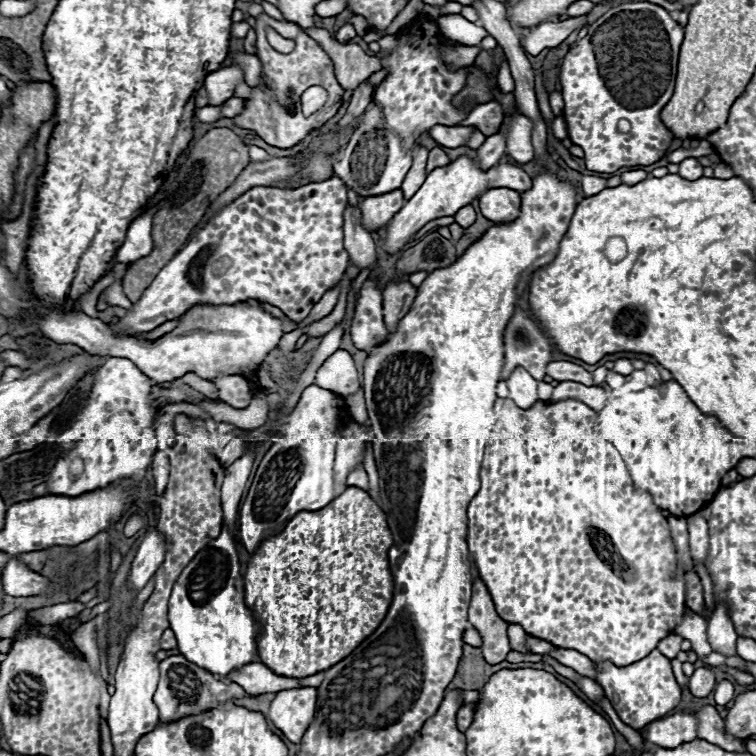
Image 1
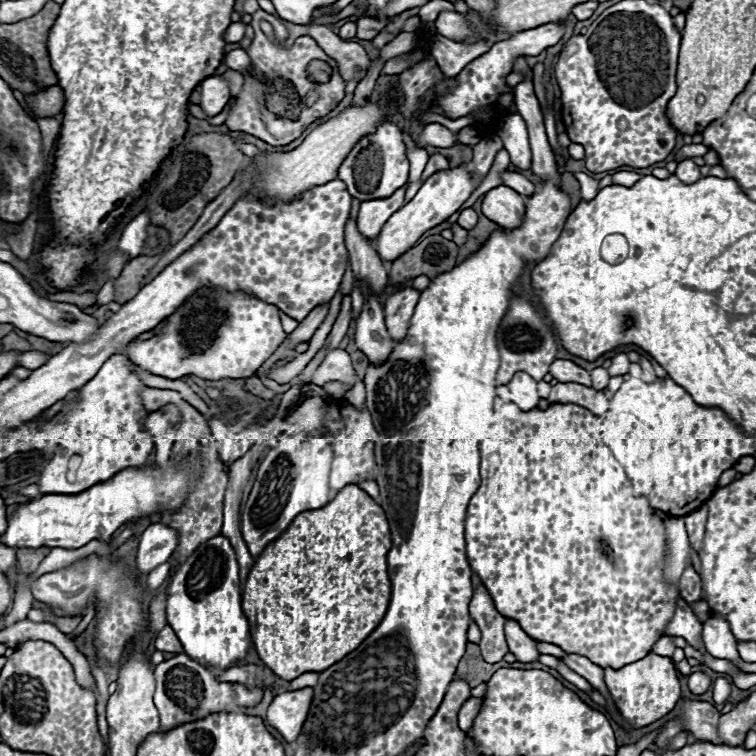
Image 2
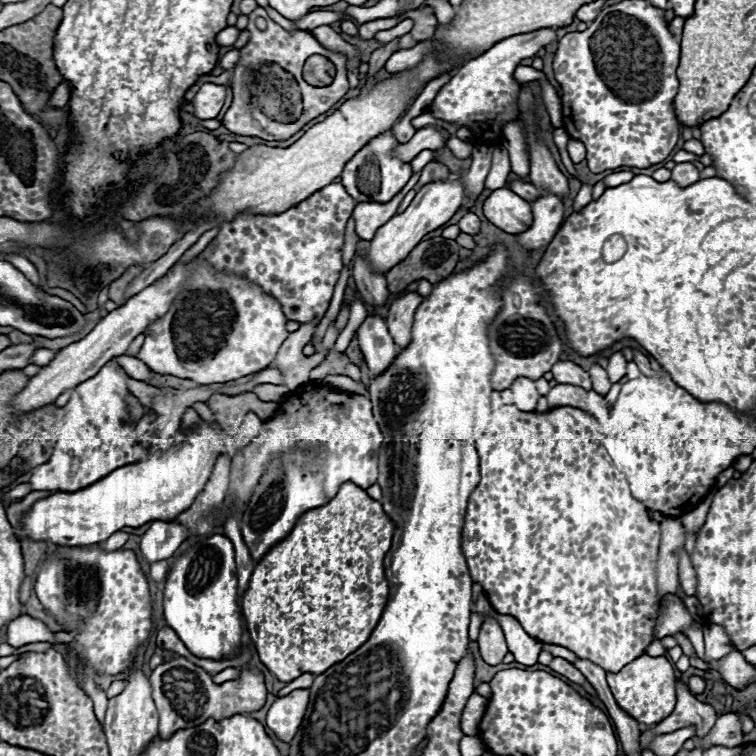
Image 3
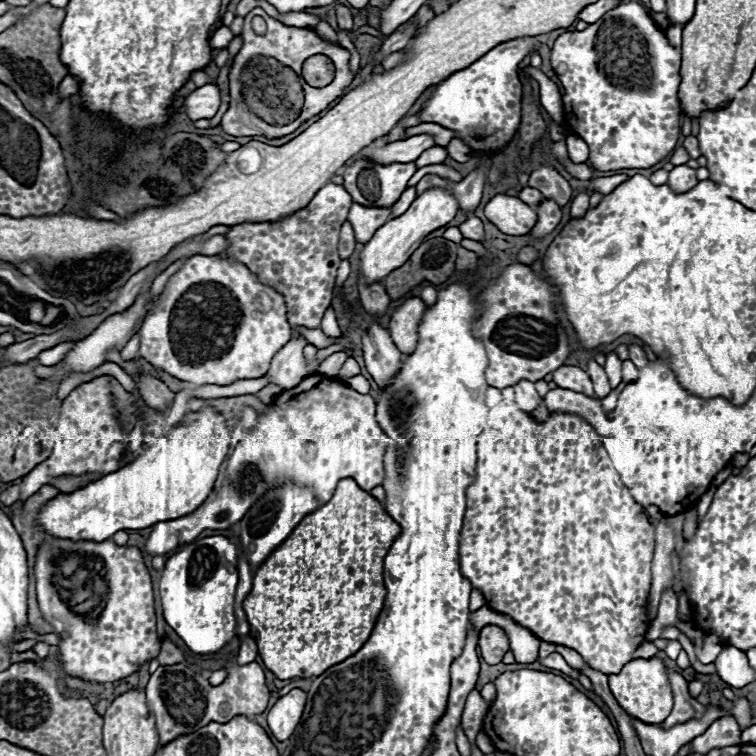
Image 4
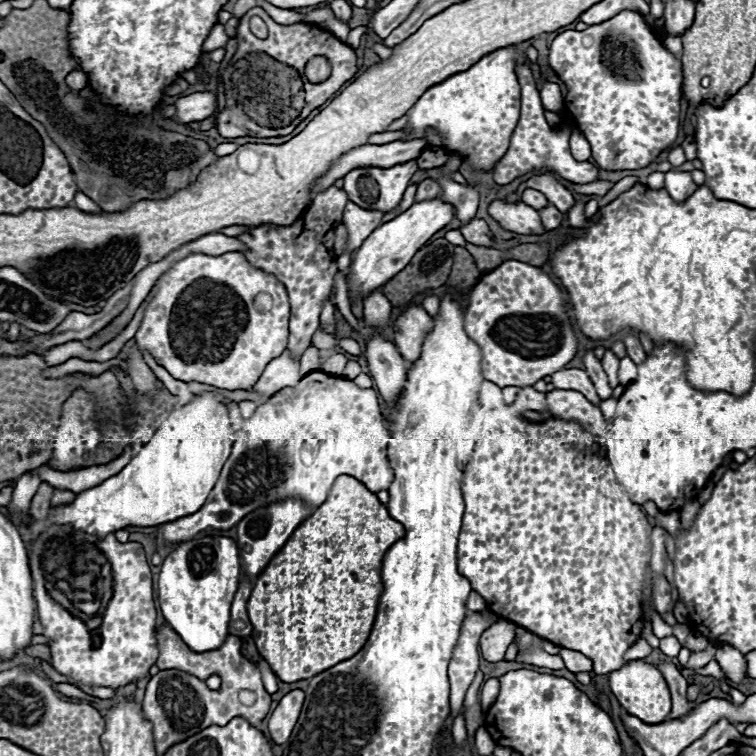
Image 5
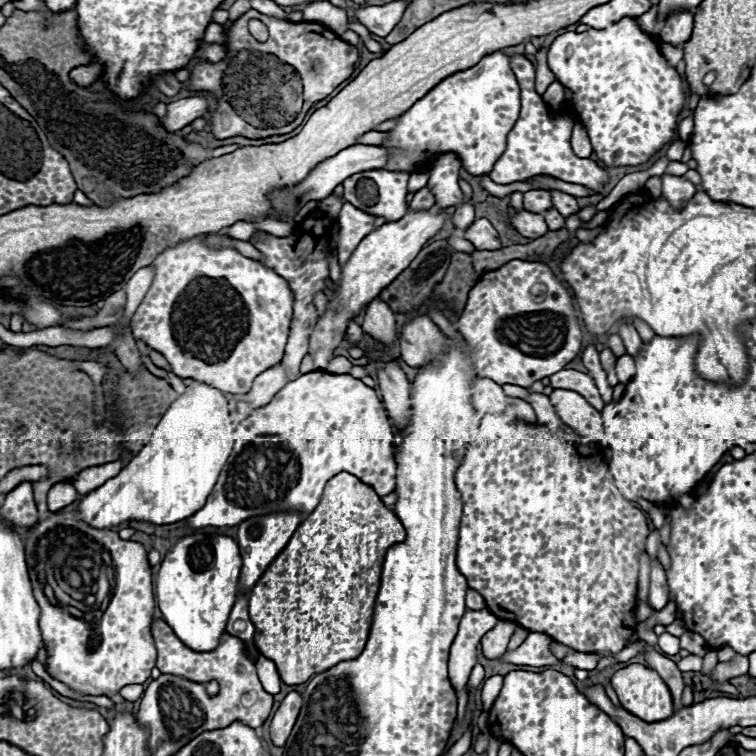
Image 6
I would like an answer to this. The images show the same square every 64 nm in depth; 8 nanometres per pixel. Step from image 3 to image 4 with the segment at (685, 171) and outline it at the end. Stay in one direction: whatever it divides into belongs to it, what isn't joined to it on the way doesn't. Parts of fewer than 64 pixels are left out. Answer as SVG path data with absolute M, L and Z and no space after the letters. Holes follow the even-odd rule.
M674 166L668 172L668 186L676 192L676 194L684 194L688 190L692 190L698 184L696 180L696 170L688 168L688 166Z

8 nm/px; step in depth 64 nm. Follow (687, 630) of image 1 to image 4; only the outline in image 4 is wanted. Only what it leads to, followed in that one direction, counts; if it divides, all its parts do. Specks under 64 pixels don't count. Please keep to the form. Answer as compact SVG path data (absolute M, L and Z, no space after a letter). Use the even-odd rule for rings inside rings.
M664 588L660 596L660 606L658 606L658 616L652 620L646 640L656 640L660 638L660 630L664 626L676 626L678 624L678 596L674 594L672 588Z

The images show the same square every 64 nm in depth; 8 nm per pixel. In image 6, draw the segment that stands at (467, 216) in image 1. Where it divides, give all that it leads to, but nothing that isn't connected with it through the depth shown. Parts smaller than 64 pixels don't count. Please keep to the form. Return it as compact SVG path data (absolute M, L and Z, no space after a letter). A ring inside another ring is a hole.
M486 218L476 220L464 232L464 238L468 238L476 246L476 250L500 250L502 248L498 232L494 230L494 226Z

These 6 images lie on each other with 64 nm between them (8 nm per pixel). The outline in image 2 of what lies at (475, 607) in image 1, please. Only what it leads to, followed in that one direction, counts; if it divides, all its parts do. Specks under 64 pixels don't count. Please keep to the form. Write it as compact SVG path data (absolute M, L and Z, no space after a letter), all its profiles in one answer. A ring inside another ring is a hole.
M484 586L474 592L474 598L470 602L470 616L482 630L482 658L490 664L500 662L508 654L508 644L504 638L504 616L496 614L496 608L492 606L492 600L488 598Z

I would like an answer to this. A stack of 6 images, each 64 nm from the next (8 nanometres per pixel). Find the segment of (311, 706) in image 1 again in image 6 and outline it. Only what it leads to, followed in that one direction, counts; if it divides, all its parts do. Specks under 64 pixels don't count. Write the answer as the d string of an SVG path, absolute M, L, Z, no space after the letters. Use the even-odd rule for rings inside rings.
M290 692L284 702L280 704L280 708L276 710L274 718L272 718L272 724L270 724L270 738L274 742L274 746L284 746L290 732L292 732L292 726L298 718L298 712L302 708L302 696L298 692Z

